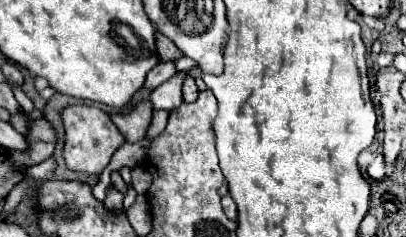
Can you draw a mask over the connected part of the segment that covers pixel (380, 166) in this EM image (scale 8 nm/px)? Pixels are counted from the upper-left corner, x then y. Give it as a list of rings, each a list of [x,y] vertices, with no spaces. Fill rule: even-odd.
[[[379,154],[377,158],[375,158],[375,162],[367,168],[367,174],[369,174],[369,178],[371,180],[375,180],[375,182],[379,182],[381,178],[385,178],[385,162],[383,162],[383,156]]]

